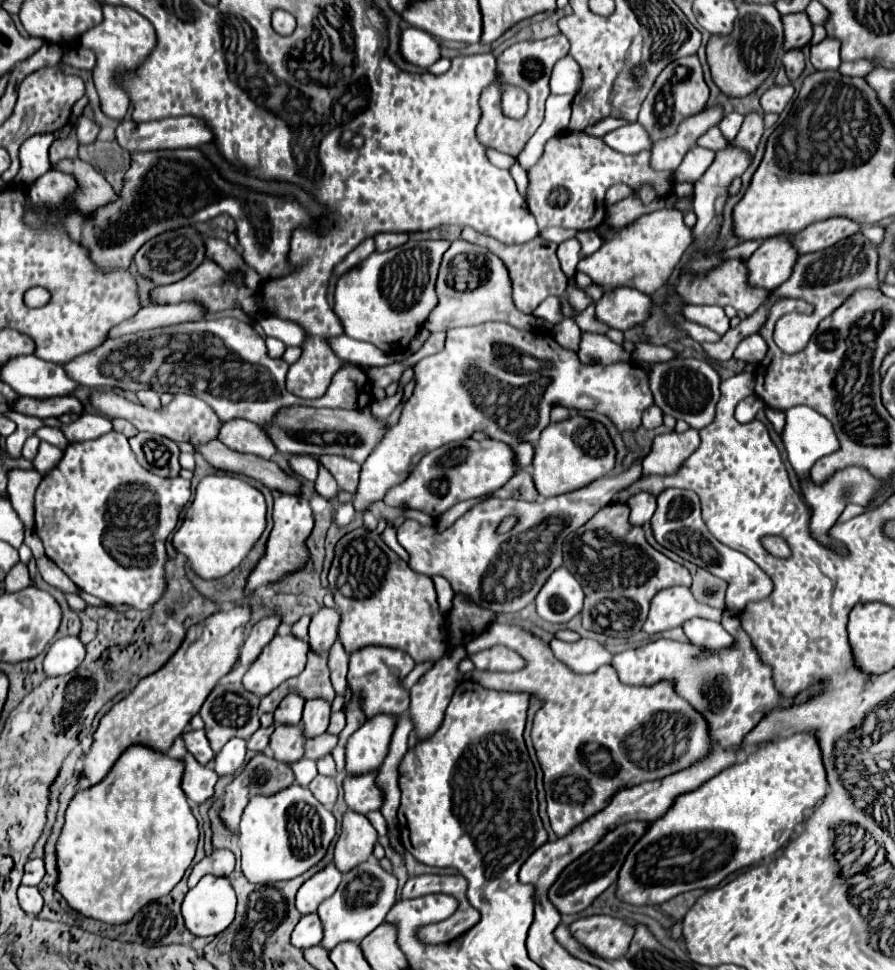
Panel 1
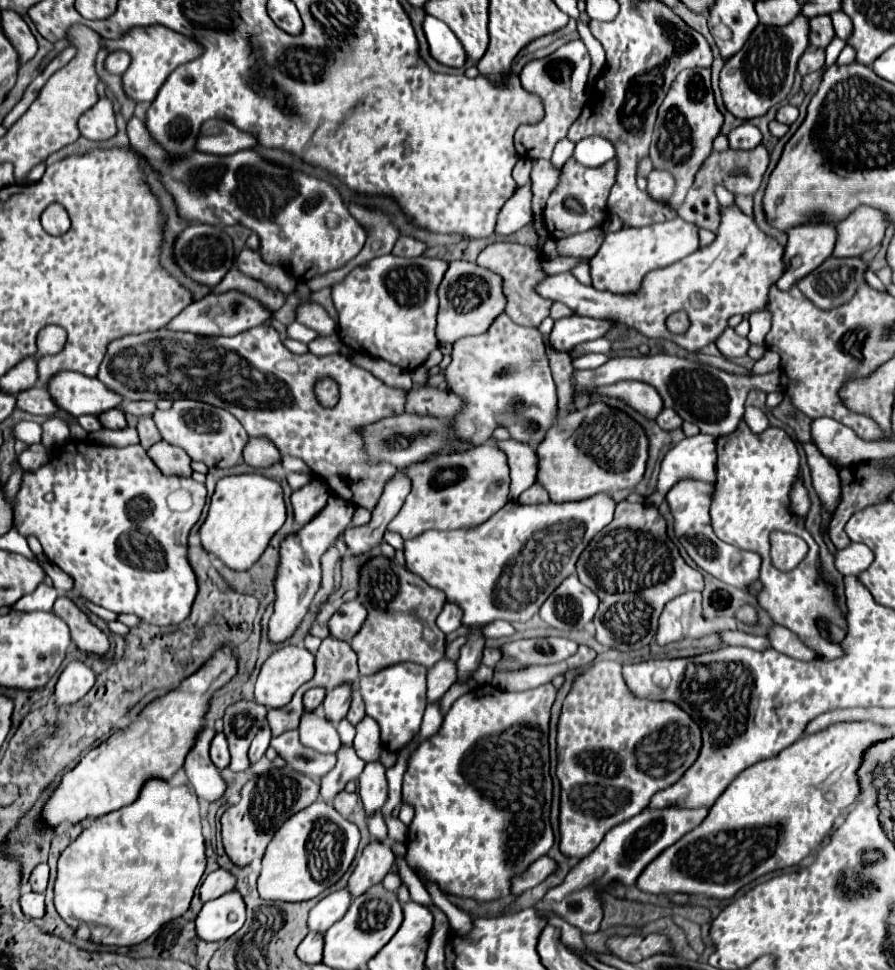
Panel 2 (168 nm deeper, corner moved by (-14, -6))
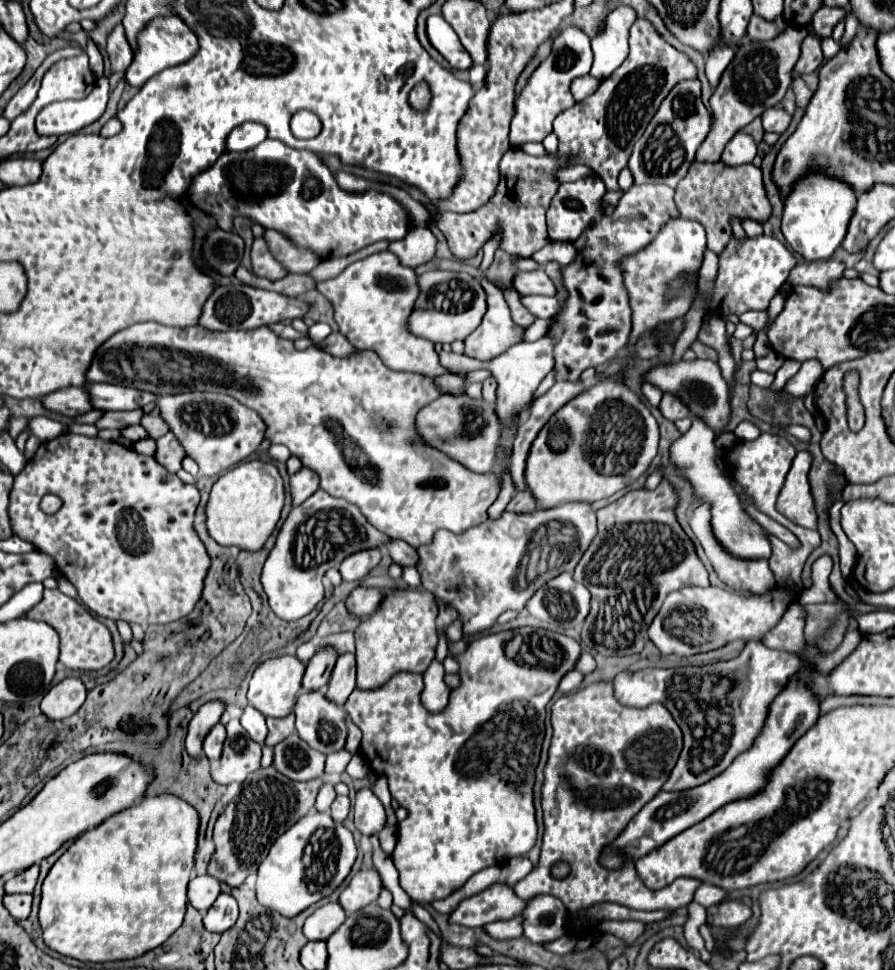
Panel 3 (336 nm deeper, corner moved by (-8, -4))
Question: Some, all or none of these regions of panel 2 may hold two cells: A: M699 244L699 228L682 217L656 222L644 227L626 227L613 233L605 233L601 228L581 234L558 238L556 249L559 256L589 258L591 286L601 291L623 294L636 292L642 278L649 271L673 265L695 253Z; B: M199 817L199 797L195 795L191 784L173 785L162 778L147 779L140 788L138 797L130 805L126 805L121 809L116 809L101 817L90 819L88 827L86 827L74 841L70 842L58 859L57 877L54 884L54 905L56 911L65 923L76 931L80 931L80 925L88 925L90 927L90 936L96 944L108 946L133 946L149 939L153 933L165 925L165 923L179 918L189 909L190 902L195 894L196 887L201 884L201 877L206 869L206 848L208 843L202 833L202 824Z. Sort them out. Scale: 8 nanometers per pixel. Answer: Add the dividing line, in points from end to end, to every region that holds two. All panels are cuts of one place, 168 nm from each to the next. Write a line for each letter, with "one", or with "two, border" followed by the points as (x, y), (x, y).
A: two, border (605, 233), (600, 246), (589, 258)
B: one

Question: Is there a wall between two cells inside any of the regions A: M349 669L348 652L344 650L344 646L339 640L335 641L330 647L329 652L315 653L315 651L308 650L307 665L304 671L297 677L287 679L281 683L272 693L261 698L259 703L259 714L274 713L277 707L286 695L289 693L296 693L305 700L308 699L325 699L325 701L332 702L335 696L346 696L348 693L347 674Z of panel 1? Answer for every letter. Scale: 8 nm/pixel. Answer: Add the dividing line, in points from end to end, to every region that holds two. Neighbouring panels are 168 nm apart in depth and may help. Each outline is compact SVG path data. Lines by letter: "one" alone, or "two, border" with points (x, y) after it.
A: two, border (328, 653), (327, 667), (330, 673), (331, 687), (335, 695)

